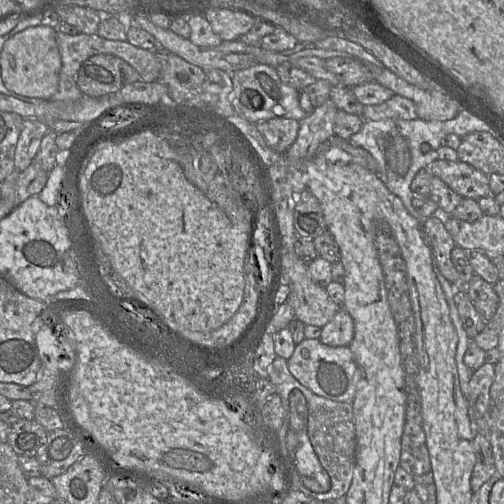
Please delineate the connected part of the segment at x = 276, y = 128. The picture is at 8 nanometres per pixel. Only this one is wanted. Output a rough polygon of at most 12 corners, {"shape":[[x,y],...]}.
{"shape":[[276,117],[256,123],[267,146],[285,153],[299,121]]}

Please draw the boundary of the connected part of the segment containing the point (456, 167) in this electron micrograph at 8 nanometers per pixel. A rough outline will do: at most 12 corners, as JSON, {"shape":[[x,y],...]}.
{"shape":[[436,159],[429,170],[463,198],[492,195],[488,175]]}

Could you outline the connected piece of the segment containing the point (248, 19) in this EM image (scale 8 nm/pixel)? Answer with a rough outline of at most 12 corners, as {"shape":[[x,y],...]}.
{"shape":[[211,8],[204,16],[223,41],[239,40],[256,22],[249,13]]}

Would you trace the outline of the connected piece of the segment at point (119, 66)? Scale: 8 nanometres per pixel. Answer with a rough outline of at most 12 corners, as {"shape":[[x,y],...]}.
{"shape":[[110,54],[83,62],[77,85],[101,97],[140,80]]}

